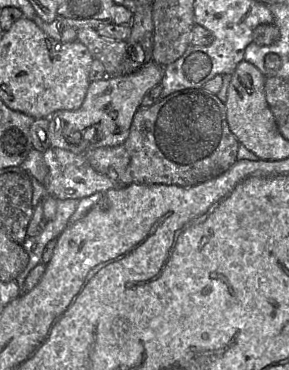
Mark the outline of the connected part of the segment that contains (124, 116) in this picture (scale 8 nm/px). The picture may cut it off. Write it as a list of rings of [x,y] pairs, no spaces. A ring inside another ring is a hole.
[[[150,62],[129,75],[106,76],[92,81],[79,109],[56,111],[49,117],[50,147],[86,156],[97,148],[122,144],[129,136],[134,115],[141,107],[144,96],[161,83],[163,76],[164,67]]]

